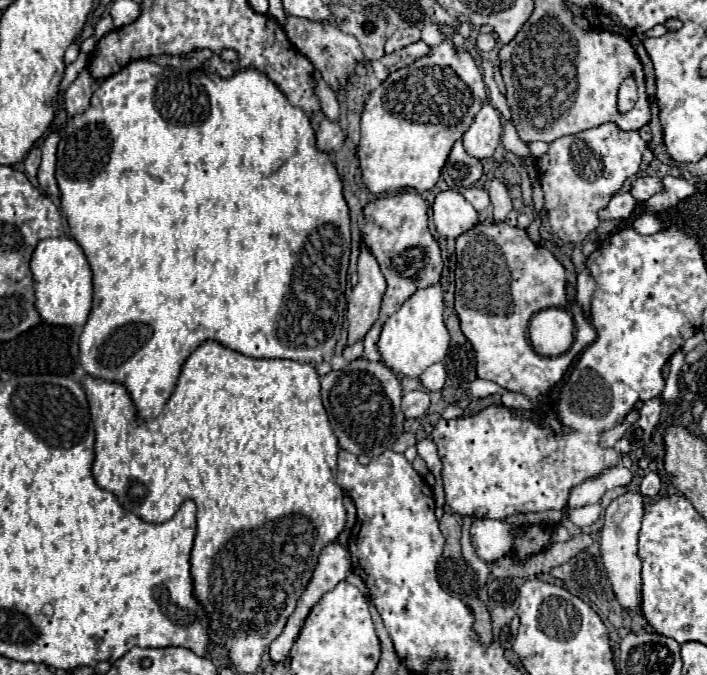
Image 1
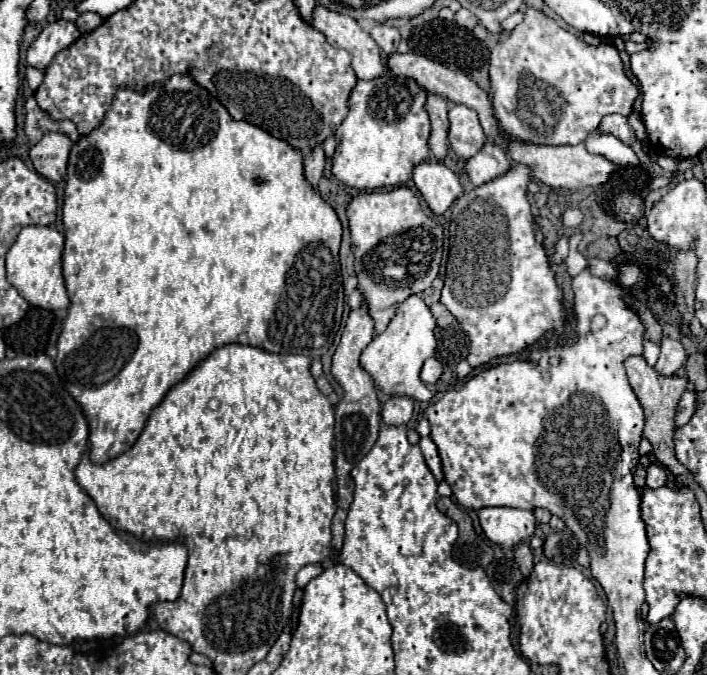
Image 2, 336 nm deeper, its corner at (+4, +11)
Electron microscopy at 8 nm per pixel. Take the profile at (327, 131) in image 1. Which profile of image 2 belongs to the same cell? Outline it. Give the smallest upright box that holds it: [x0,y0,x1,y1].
[304,145,324,187]

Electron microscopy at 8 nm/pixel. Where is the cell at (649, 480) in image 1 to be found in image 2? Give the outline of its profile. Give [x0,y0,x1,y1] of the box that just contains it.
[646,465,666,489]

